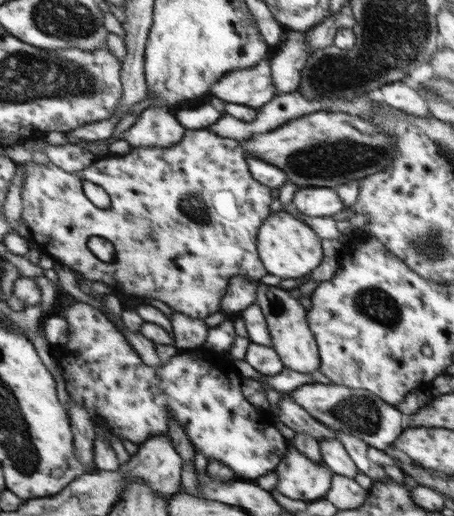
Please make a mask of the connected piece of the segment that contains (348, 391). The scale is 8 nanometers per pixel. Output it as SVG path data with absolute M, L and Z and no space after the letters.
M306 383L292 390L294 399L308 414L330 429L352 433L354 437L368 443L373 448L386 451L405 428L404 413L388 404L376 394L362 389L352 389L344 385Z

